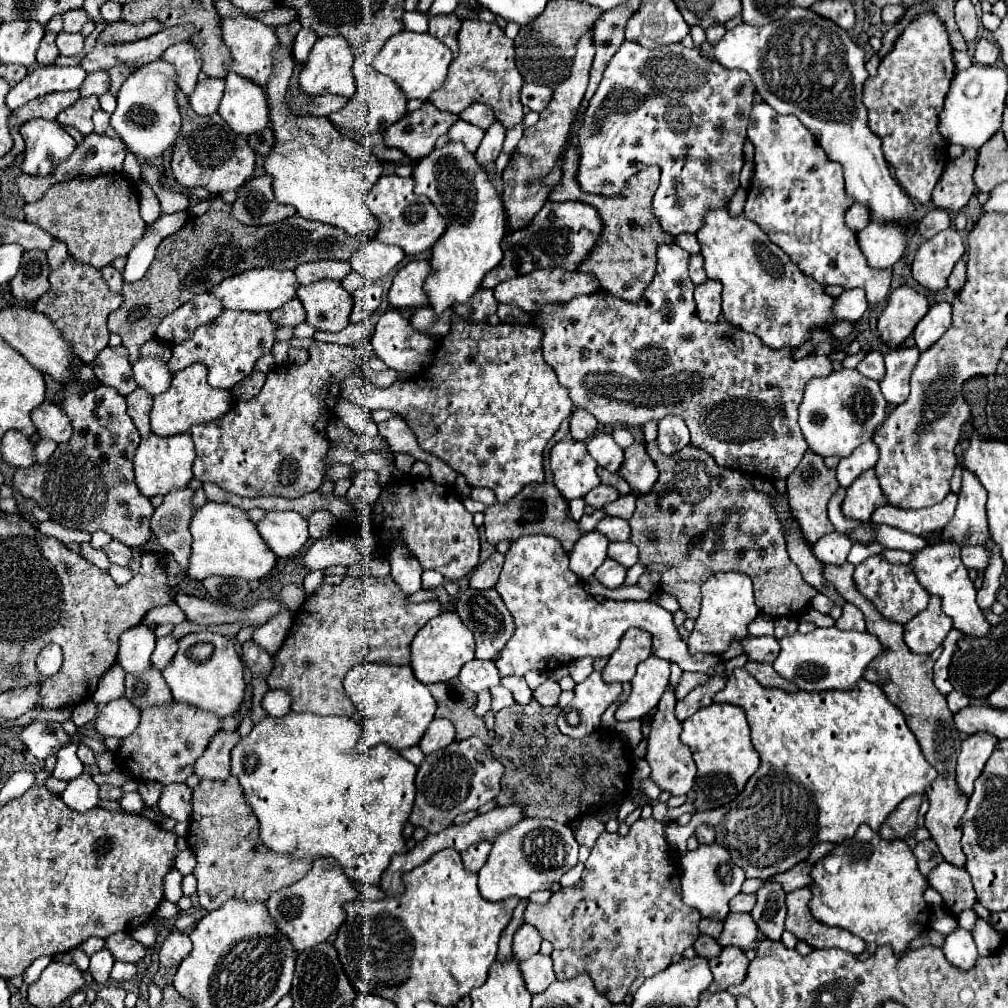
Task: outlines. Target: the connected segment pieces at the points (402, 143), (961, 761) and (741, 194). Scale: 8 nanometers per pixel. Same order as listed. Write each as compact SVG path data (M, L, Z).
M425 102L419 110L405 114L401 120L383 130L383 142L401 150L407 158L419 160L431 152L439 136L447 134L457 116L439 112L433 104Z
M977 732L963 740L961 754L957 758L957 788L963 796L973 794L973 782L979 778L987 758L995 748L997 738L987 732Z
M737 188L735 196L731 198L731 202L729 202L729 206L727 206L727 210L729 210L729 214L731 214L731 216L737 216L737 214L741 214L741 212L743 212L745 198L747 198L747 190L745 190L745 188Z

